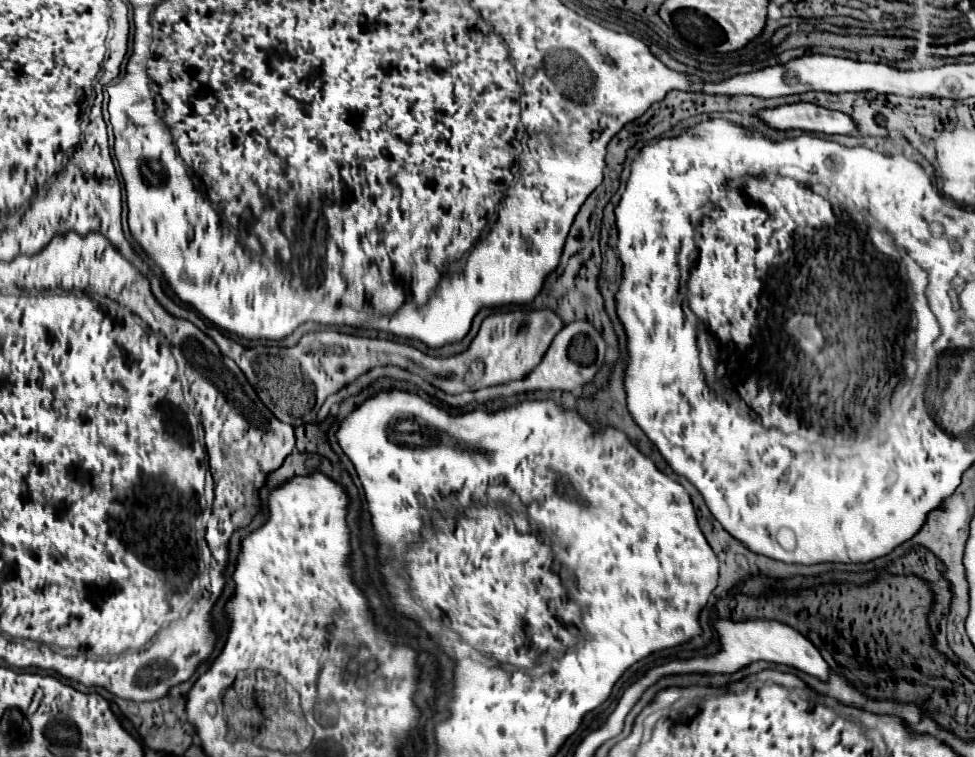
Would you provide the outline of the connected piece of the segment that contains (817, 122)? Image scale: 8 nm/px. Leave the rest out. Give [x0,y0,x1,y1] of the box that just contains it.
[759,104,857,134]

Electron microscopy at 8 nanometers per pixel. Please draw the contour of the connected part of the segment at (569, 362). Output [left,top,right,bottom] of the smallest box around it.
[491,320,605,396]

